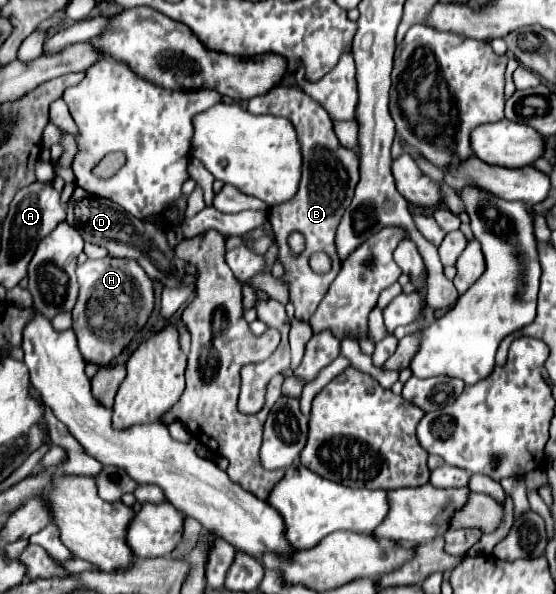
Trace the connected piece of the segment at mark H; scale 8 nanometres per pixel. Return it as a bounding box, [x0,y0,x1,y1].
[72,258,154,364]

